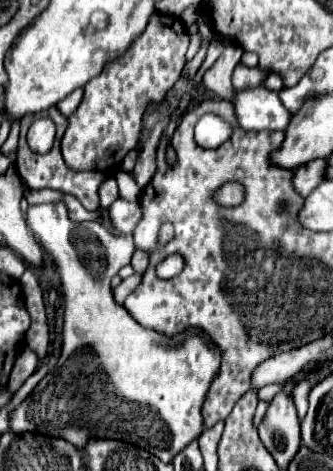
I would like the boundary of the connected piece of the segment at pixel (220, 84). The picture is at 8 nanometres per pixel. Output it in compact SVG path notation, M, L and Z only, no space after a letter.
M228 44L213 66L205 72L203 77L205 88L220 98L231 101L234 92L232 74L235 66L241 60L243 52L243 49L237 44Z

